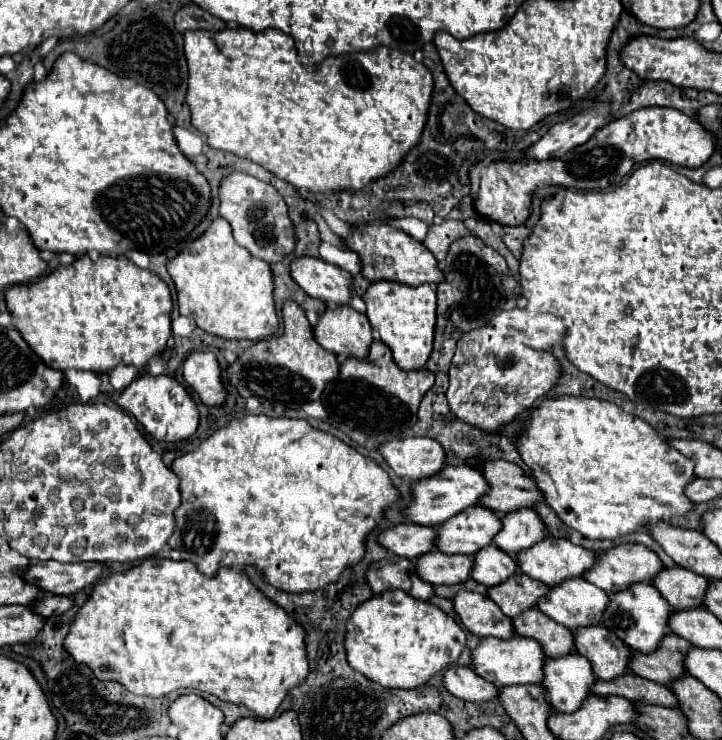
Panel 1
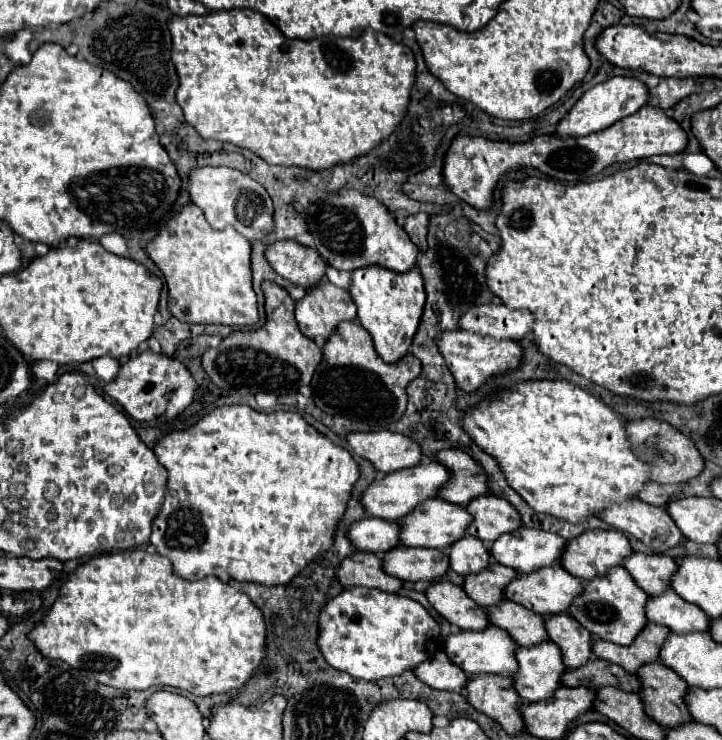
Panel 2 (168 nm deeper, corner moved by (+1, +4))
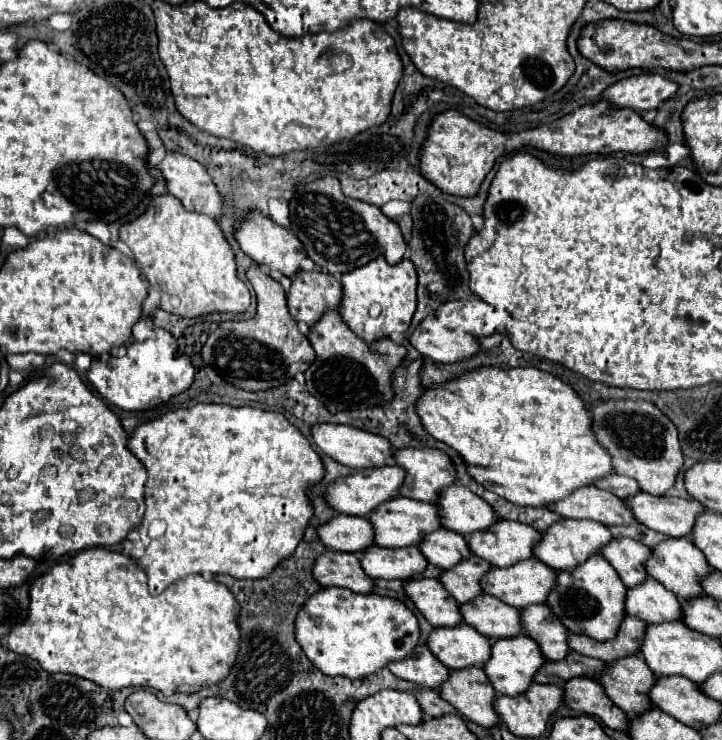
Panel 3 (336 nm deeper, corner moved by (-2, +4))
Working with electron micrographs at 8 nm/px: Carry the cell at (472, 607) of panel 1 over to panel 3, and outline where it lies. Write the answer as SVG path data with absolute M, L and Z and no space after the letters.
M409 579L403 581L403 589L433 627L449 627L463 621L459 619L459 605L451 599L451 595L447 595L447 591L443 591L443 585L437 579Z

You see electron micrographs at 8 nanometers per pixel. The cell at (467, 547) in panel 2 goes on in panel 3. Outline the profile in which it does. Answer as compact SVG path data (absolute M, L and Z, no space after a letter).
M445 527L425 535L425 539L417 547L425 555L427 563L431 563L439 569L455 567L455 563L459 563L459 559L465 559L471 553L465 537L455 531L449 531Z

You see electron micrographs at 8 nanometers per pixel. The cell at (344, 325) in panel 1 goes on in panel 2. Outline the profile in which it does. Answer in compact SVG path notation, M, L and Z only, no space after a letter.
M328 281L308 289L306 297L296 305L300 331L316 341L330 339L342 321L354 321L356 317L356 305L350 293Z

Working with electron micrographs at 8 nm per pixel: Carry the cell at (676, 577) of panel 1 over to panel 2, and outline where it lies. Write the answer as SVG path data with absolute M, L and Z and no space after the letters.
M632 553L624 567L636 579L636 583L648 595L662 595L670 589L670 581L678 569L676 559L668 555L646 555L646 553Z

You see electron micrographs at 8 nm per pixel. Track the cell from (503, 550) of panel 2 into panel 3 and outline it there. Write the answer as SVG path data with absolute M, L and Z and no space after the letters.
M499 519L485 531L475 531L467 537L467 547L473 555L493 567L511 567L521 559L533 557L531 547L539 541L539 531L517 521Z

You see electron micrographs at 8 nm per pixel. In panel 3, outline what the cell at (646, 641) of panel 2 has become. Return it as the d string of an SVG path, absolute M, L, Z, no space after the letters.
M627 615L627 617L623 617L623 621L619 625L617 635L609 641L595 641L595 639L589 639L587 635L571 633L567 637L567 645L569 645L569 649L573 649L581 655L607 663L613 659L627 657L631 653L635 655L639 649L639 639L643 639L645 627L647 627L647 623L643 623L641 619Z

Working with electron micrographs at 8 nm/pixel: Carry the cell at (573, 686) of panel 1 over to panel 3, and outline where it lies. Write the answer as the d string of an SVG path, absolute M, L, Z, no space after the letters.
M519 633L511 639L497 639L491 643L491 657L485 661L483 671L489 683L495 687L495 693L513 697L527 691L527 687L531 685L531 675L535 675L535 671L539 671L539 665L543 663L545 659L543 655L539 655L539 647L535 647L535 641L529 635Z

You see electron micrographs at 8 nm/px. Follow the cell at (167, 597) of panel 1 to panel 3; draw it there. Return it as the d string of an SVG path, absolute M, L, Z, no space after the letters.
M95 547L75 553L33 579L27 617L1 639L1 645L39 661L47 673L71 673L105 689L155 689L169 697L177 691L193 693L211 687L227 677L231 663L235 663L235 651L239 651L239 627L235 627L237 611L239 603L235 603L231 591L201 575L187 575L155 597L147 589L147 577L127 555Z

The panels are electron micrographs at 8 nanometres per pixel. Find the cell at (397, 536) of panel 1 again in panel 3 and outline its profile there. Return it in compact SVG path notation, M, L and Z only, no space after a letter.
M333 515L327 523L317 527L317 537L327 549L361 553L373 545L373 527L363 517Z

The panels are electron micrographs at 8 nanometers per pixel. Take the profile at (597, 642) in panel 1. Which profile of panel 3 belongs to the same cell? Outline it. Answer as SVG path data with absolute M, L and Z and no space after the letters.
M531 605L525 607L519 615L523 631L537 641L543 657L547 661L563 659L567 655L567 635L569 631L551 615L551 609L547 605Z

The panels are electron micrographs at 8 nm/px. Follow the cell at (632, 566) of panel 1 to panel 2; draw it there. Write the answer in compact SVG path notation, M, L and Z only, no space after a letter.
M586 531L580 537L568 541L562 565L584 581L592 581L596 575L606 575L612 567L622 565L634 553L628 537L620 531Z

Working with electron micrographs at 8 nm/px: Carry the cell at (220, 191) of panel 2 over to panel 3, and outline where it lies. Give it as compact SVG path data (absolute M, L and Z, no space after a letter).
M167 151L163 161L157 163L157 169L167 183L167 191L177 197L187 211L199 211L209 217L217 217L223 211L221 197L209 173L189 155Z

